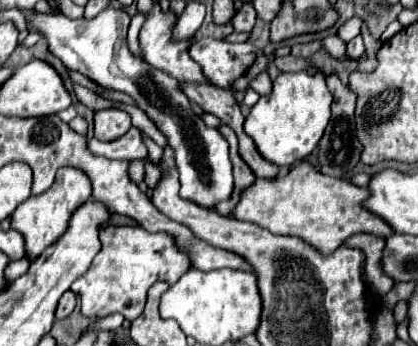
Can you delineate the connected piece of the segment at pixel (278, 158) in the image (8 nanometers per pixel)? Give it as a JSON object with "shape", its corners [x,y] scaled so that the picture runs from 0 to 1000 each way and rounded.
{"shape":[[[732,202],[670,214],[656,231],[651,272],[627,277],[598,318],[584,353],[584,382],[608,405],[608,422],[632,462],[660,480],[703,480],[708,468],[722,468],[737,445],[746,445],[761,422],[789,347],[789,301],[794,272],[770,208],[761,208],[756,220],[737,214]]]}

